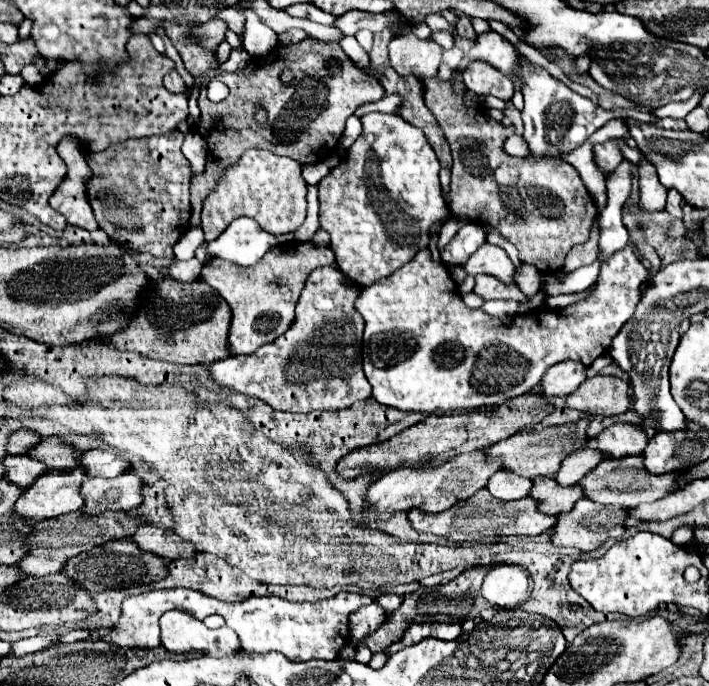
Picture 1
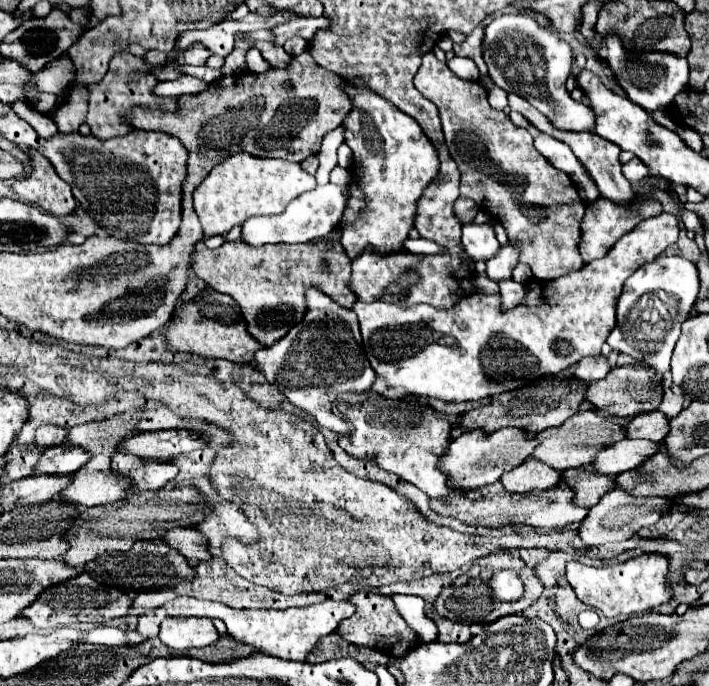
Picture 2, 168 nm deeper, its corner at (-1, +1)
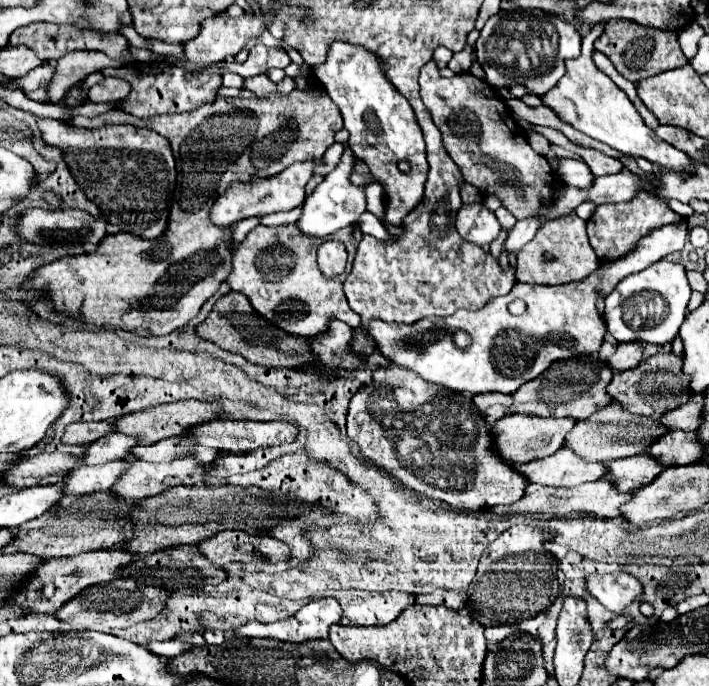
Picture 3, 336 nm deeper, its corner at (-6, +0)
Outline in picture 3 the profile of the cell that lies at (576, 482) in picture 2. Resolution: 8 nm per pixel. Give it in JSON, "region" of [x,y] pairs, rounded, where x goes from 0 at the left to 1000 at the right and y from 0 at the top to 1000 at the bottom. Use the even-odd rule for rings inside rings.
{"region":[[[908,660],[858,675],[858,698],[872,716],[897,716],[920,704],[920,698],[931,692],[931,687],[937,687],[937,678]]]}

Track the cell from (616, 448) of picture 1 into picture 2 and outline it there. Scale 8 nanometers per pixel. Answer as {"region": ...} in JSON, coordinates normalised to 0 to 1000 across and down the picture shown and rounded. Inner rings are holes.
{"region":[[[910,601],[896,606],[882,621],[882,638],[887,641],[918,641],[918,644],[932,644],[944,630],[944,612],[935,601]]]}

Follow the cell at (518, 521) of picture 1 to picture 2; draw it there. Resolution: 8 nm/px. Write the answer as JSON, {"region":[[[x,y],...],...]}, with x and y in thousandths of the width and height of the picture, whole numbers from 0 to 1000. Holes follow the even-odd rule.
{"region":[[[704,703],[690,708],[690,717],[681,714],[678,723],[661,723],[659,717],[636,720],[636,726],[605,726],[608,741],[622,752],[645,755],[656,764],[667,767],[687,767],[687,770],[707,770],[715,764],[743,764],[743,767],[769,767],[769,770],[797,770],[803,764],[819,761],[828,749],[825,741],[811,741],[805,735],[808,717],[800,708],[783,708],[766,717],[743,717],[743,720],[724,720],[718,723],[709,717]]]}

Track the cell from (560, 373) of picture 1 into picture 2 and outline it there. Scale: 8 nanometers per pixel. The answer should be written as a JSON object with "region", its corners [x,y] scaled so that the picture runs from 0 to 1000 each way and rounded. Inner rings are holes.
{"region":[[[839,519],[839,522],[819,522],[811,536],[808,536],[808,545],[814,551],[819,551],[819,557],[839,557],[839,554],[848,554],[856,548],[856,542],[862,539],[862,534],[856,531],[856,522],[850,519]]]}

